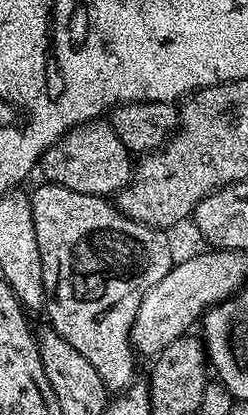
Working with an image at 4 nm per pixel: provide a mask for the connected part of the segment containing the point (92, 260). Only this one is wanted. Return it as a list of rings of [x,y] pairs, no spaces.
[[[50,183],[42,184],[36,187],[35,193],[30,194],[30,198],[33,207],[33,228],[37,231],[37,247],[41,247],[41,271],[43,272],[43,282],[47,292],[45,314],[47,313],[48,319],[51,320],[48,321],[50,328],[55,329],[57,335],[61,335],[61,339],[65,339],[65,343],[69,343],[77,351],[81,351],[81,355],[85,355],[85,359],[89,359],[93,371],[97,371],[97,375],[101,375],[101,383],[106,389],[115,395],[122,394],[123,390],[129,388],[132,381],[136,380],[137,377],[137,373],[135,373],[135,360],[137,360],[137,357],[131,347],[131,324],[133,319],[137,319],[137,307],[141,307],[141,299],[145,299],[147,292],[157,283],[161,283],[161,279],[165,279],[165,275],[169,275],[172,266],[169,239],[164,230],[142,225],[126,217],[106,197],[81,195],[81,191],[69,191],[69,187],[61,187]]]

